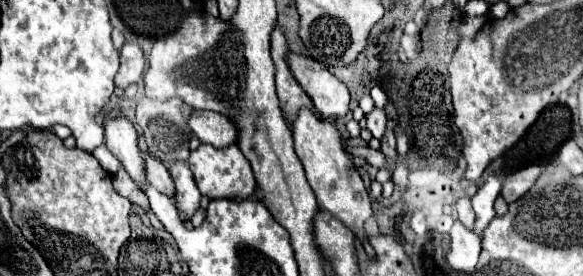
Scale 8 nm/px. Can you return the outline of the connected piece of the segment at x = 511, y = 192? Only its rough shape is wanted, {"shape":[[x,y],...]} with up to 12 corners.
{"shape":[[539,165],[511,173],[503,181],[501,195],[507,203],[523,197],[537,177]]}

